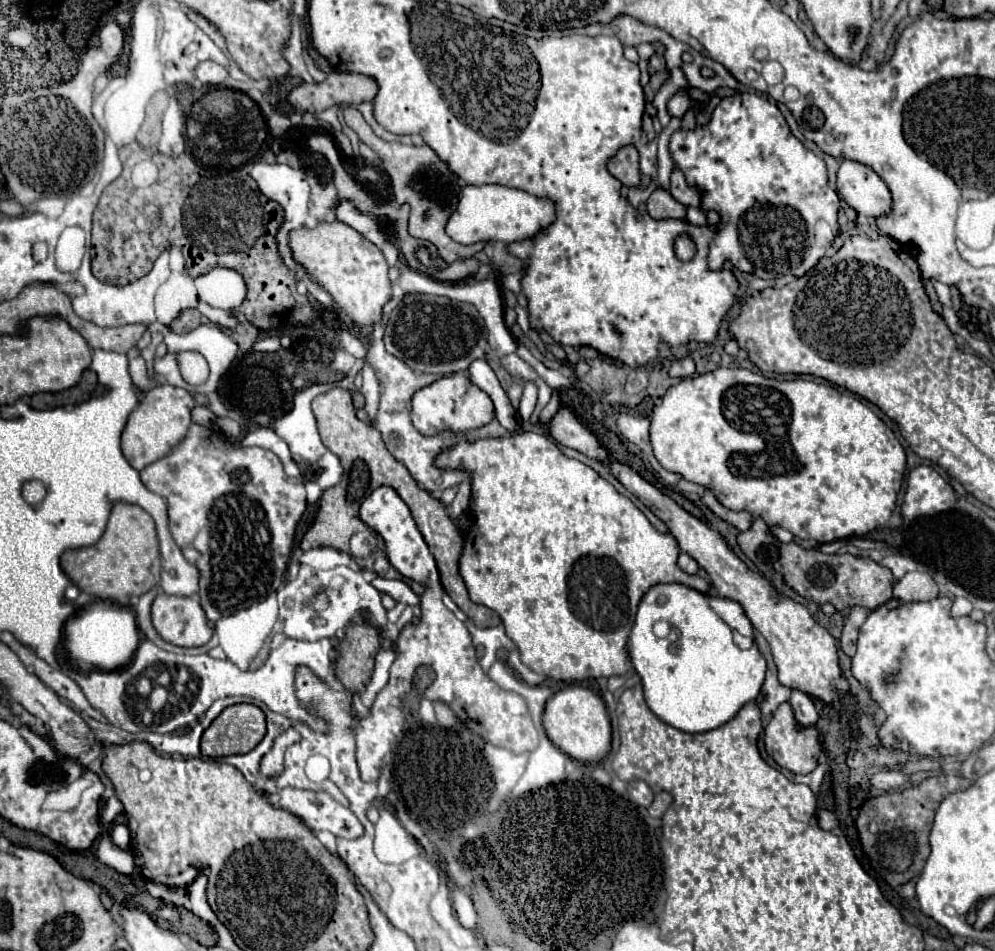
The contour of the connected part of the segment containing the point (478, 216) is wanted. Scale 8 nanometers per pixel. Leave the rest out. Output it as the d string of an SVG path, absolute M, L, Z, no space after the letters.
M464 185L460 189L458 205L446 221L446 233L462 245L474 245L480 241L512 243L536 235L540 229L548 227L552 219L554 203L548 199L538 199L526 191L504 185Z

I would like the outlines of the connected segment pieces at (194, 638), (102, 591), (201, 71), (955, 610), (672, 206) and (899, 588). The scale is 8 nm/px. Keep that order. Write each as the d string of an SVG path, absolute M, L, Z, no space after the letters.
M158 595L152 603L152 623L164 641L180 647L200 647L214 633L204 609L190 597Z
M116 503L102 539L90 547L64 551L60 565L84 593L108 599L122 607L132 607L140 595L160 581L160 551L154 519L136 505Z
M202 61L198 67L196 67L196 77L200 79L200 83L204 85L220 85L226 77L228 77L228 71L218 65L218 63L212 63L212 61Z
M958 597L954 599L954 605L952 605L952 615L970 615L970 611L974 609L974 605L964 599L964 597Z
M656 187L648 199L648 213L654 219L666 219L666 217L674 217L674 219L684 219L686 217L686 205L678 203L672 193L664 187Z
M912 571L906 573L900 581L894 585L894 597L900 601L928 601L938 597L938 585L928 573Z

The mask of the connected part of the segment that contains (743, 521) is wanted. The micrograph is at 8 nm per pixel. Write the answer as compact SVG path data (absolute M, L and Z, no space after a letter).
M710 489L704 491L702 501L708 505L710 511L714 511L720 519L728 521L730 525L734 525L738 531L746 531L746 529L750 527L750 523L752 523L752 515L750 515L748 511L732 511L732 509L726 509L726 507L716 499L716 495L714 495Z

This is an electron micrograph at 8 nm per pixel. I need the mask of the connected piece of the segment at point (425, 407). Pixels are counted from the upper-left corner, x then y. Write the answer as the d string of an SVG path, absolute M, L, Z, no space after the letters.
M460 371L460 373L452 373L450 377L440 377L430 385L418 389L412 395L410 419L412 419L412 425L418 429L418 433L426 437L438 435L444 431L464 433L464 431L488 425L494 419L494 405L490 397L480 387L476 387L466 373Z

